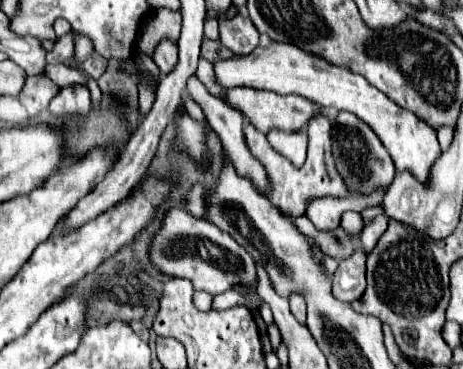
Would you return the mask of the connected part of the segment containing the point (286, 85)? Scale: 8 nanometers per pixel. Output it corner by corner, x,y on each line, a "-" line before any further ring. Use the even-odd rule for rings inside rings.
271,42
265,48
259,46
249,56
233,56
229,60
219,60
213,64
213,68
215,68
215,82
227,90
235,86
245,86
255,90
271,90
277,94
299,94
319,104
327,112
331,112
333,108
335,112
347,110
355,114
357,118
367,122
371,130
379,136
379,140
391,154
395,166
399,166
399,170
403,172
407,170
419,182
429,184
431,166
441,156
437,132
423,120
415,118
413,112
395,106
395,102
391,102
381,90
371,86
361,74
353,74
339,66
331,66
321,58
303,54
303,50
281,42

